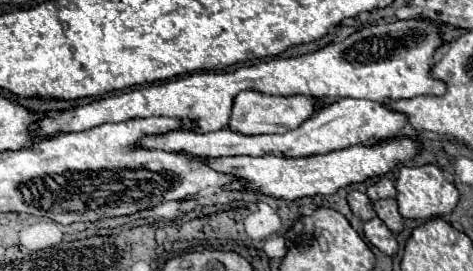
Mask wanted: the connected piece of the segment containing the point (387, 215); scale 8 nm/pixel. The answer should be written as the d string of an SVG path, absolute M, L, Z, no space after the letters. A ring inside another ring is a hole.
M378 199L374 201L374 209L378 213L378 217L388 225L388 229L392 233L400 233L404 227L404 219L398 213L398 203L396 199Z

